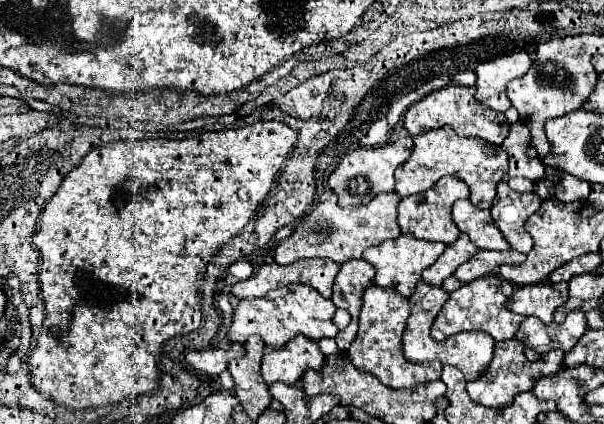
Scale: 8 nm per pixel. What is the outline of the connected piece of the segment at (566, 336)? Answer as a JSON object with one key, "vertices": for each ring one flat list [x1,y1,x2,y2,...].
{"vertices":[[581,310,569,312,563,324,551,322,545,324,539,318,525,318,519,332,515,334,517,340,521,340,525,346,533,348,537,354,561,348,563,352,569,352,579,338,587,332,587,318]]}

